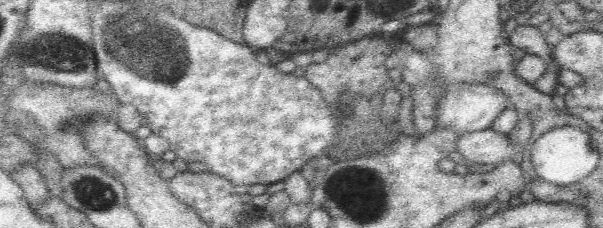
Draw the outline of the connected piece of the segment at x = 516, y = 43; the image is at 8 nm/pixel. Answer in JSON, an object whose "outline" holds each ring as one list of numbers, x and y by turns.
{"outline":[[519,24,511,35,507,36,513,48,522,49,525,53,536,55,545,63,552,61,551,47,545,41,545,32,536,26]]}

